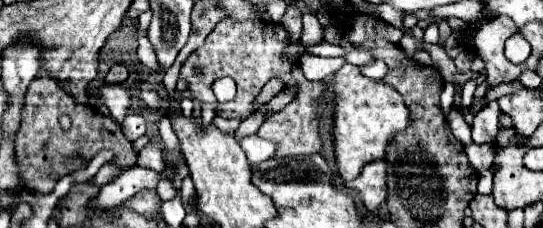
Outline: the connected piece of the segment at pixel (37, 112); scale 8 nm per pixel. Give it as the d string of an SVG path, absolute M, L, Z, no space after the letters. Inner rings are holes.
M44 76L32 80L32 88L28 88L28 104L24 106L24 120L20 132L16 136L16 162L20 166L20 178L24 190L34 190L48 194L54 190L54 184L64 174L82 168L94 158L98 150L114 150L114 164L132 166L136 156L132 154L132 144L122 134L120 124L116 124L110 116L98 114L98 110L90 106L76 104L66 92L58 86L56 80ZM68 114L72 126L68 130L60 128L60 116Z

